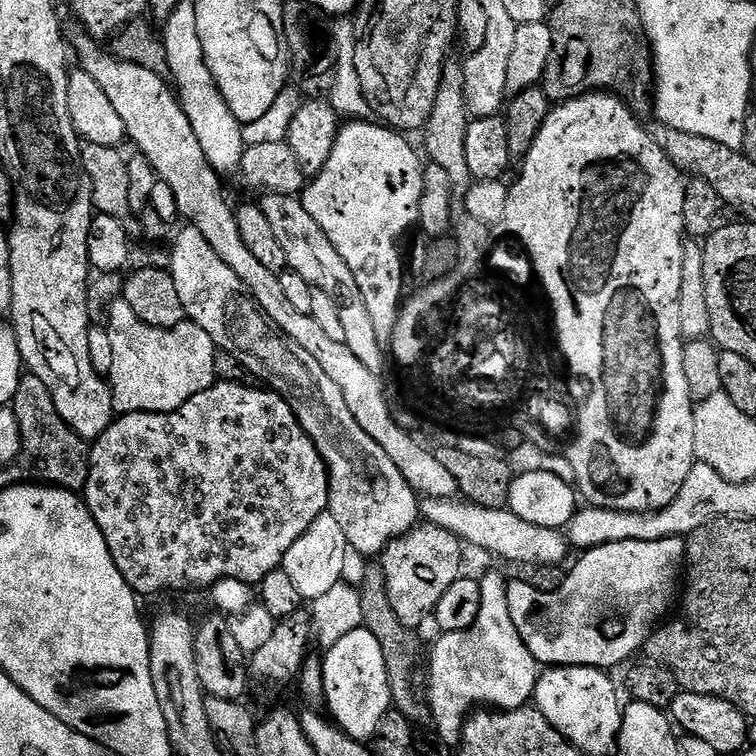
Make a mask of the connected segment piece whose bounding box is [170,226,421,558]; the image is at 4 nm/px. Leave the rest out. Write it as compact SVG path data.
M184 226L180 233L175 233L171 244L170 271L174 278L174 287L182 298L185 317L191 323L202 326L202 330L210 334L219 351L233 352L238 362L242 362L245 373L252 375L253 372L258 379L265 380L260 382L280 395L290 406L290 410L294 410L302 430L306 430L328 468L328 512L336 519L338 526L342 526L342 534L346 534L348 546L354 547L367 558L379 557L388 543L417 527L421 519L418 494L409 486L406 478L402 478L402 473L398 466L394 466L390 454L386 454L386 450L382 450L382 446L378 446L378 442L374 442L374 438L370 438L370 434L366 434L366 430L358 426L354 414L350 414L346 406L346 398L342 398L342 390L338 390L338 386L326 375L326 370L322 370L322 366L318 366L313 356L302 350L302 346L298 346L298 342L290 338L290 334L278 330L274 321L248 293L246 286L242 286L238 274L234 274L234 270L230 270L230 266L226 266L226 262L222 262L218 254L214 254L210 242L206 242L206 238L202 238L196 228Z

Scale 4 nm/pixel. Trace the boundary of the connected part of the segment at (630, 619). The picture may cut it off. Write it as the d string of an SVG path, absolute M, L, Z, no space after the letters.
M678 536L654 542L614 542L589 548L581 556L584 557L573 566L572 572L570 568L564 585L556 592L543 592L521 578L509 579L510 618L514 618L514 627L518 629L522 642L526 642L526 650L534 654L537 664L613 670L623 660L630 659L639 648L641 651L647 645L654 625L669 615L668 607L675 596L677 599L682 569L686 564L686 544Z

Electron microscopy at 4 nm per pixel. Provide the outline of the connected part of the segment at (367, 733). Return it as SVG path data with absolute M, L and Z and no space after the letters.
M366 627L347 634L333 648L323 653L324 699L332 711L331 719L351 740L368 742L375 737L378 722L393 707L390 686L386 678L386 662L378 638Z

